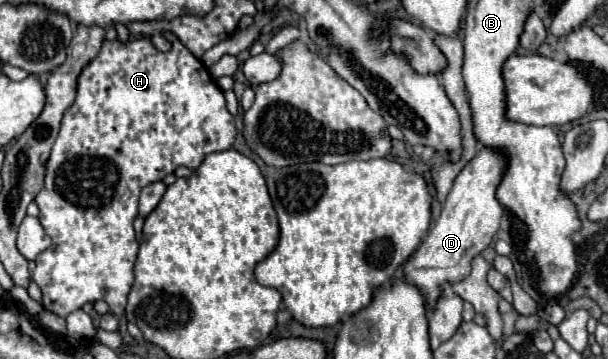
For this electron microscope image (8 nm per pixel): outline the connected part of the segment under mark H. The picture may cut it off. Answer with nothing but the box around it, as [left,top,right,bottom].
[32,36,234,318]

